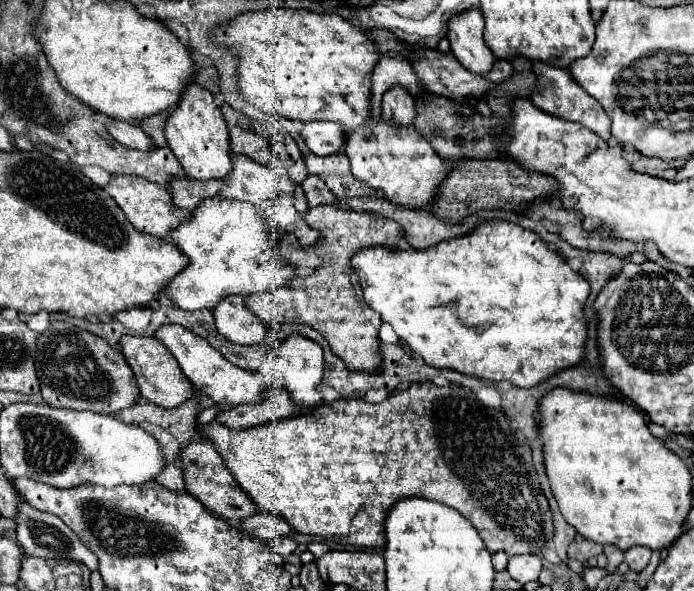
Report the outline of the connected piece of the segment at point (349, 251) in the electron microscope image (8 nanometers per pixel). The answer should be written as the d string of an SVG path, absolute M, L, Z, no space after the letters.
M328 206L326 232L322 232L322 238L328 240L320 240L316 246L302 246L294 236L284 236L278 244L282 254L288 256L296 268L294 284L290 288L274 290L272 294L264 292L246 296L248 308L258 318L262 318L262 322L268 324L296 322L318 330L328 340L332 352L352 372L378 372L382 362L380 338L378 338L382 318L376 310L372 310L366 304L364 298L356 296L356 288L352 286L352 268L350 268L350 258L358 250L370 246L398 248L398 240L404 238L404 230L400 224L384 218L384 224L378 226L378 220L382 222L382 216L378 218L376 214L370 212L354 212Z

